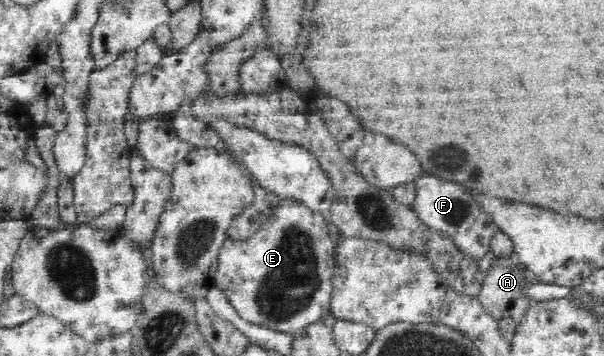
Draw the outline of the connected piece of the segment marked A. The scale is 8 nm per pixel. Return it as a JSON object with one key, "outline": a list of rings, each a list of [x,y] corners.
{"outline":[[[514,251],[510,254],[497,256],[487,271],[478,299],[483,303],[483,307],[492,312],[495,318],[499,320],[500,330],[508,338],[512,339],[516,335],[516,331],[526,319],[528,311],[532,311],[538,305],[539,301],[528,294],[528,289],[530,289],[532,283],[539,282],[540,278],[520,261],[518,254]]]}

